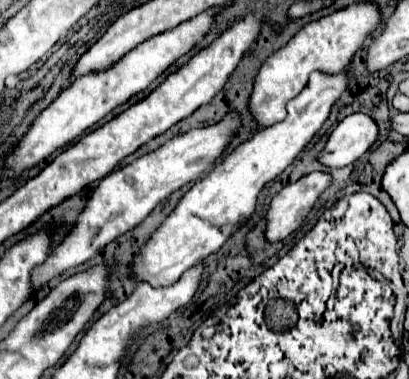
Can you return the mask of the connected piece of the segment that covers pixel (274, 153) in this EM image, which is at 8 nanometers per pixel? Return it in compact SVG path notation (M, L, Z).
M346 66L344 70L340 70L336 74L312 72L310 80L308 80L308 86L294 100L288 102L288 114L286 114L284 120L256 132L252 140L236 146L234 152L228 154L222 164L218 164L214 170L210 170L208 176L204 176L200 182L196 182L182 196L176 210L158 226L158 230L152 234L150 242L142 246L140 256L134 260L134 266L132 266L134 278L136 280L146 280L152 286L168 286L168 284L176 282L182 276L182 272L186 272L190 268L190 264L196 264L198 260L206 258L208 254L218 252L222 248L222 244L252 218L252 214L256 210L256 204L258 204L260 190L268 182L272 182L276 176L280 176L298 158L298 154L312 142L316 132L328 120L332 106L348 90L348 84L350 84L350 66Z

